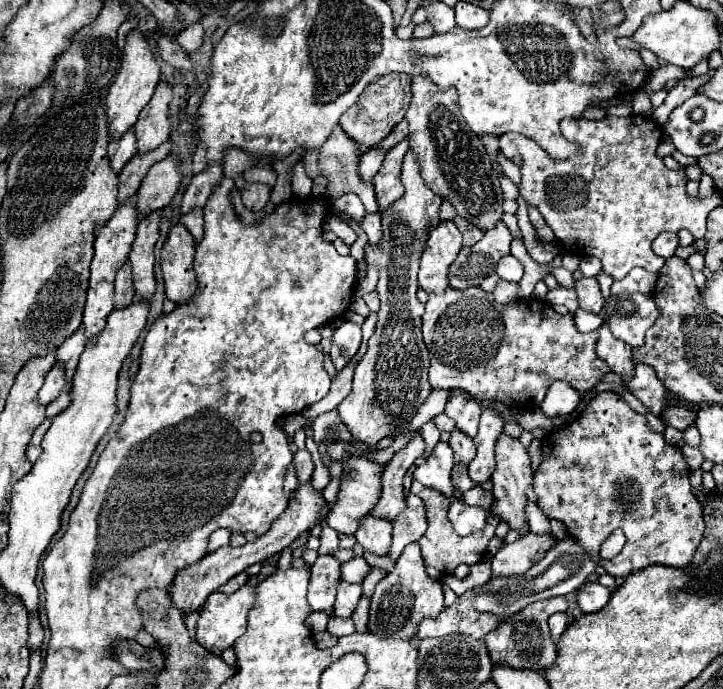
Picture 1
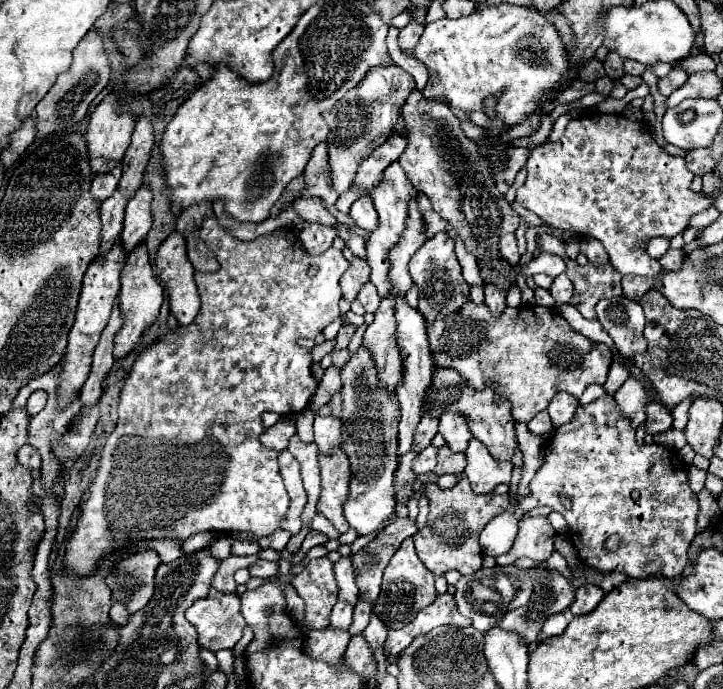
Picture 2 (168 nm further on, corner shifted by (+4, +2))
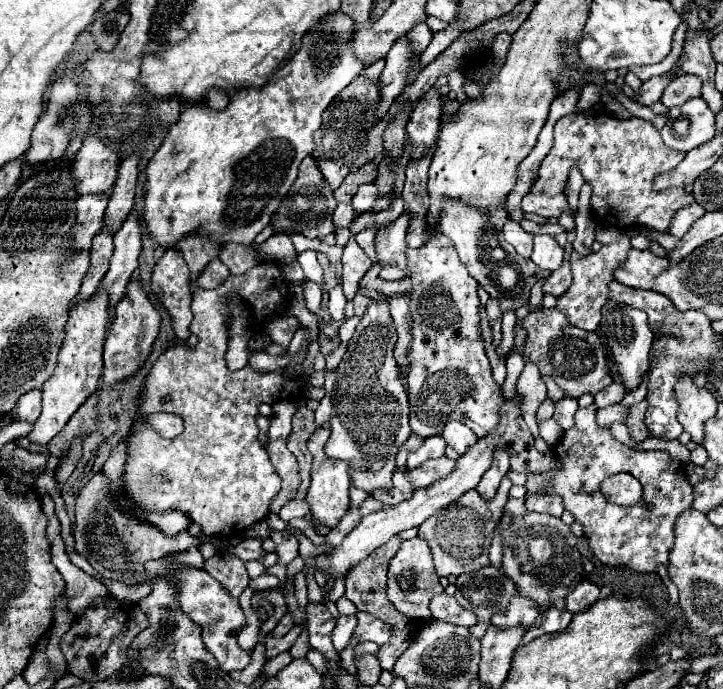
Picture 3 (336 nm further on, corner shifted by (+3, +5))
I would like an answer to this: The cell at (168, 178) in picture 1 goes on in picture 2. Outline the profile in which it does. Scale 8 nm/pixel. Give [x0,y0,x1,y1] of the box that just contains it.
[120,185,152,253]

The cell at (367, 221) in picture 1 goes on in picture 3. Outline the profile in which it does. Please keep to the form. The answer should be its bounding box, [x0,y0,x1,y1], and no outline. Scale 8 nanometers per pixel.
[351,184,377,212]

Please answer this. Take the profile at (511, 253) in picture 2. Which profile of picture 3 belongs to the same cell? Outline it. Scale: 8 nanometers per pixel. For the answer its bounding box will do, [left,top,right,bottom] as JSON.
[505,220,533,258]

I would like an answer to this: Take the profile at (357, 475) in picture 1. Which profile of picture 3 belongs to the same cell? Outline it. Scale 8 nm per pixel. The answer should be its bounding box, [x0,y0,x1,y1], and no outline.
[305,428,351,528]

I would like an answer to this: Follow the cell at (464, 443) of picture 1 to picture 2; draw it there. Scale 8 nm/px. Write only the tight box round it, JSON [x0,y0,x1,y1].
[434,445,466,475]

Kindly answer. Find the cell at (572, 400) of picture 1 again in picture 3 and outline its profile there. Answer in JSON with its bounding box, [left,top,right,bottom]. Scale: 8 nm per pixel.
[553,396,577,430]

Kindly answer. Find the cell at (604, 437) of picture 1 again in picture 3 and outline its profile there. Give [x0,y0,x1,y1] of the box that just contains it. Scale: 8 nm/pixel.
[525,406,693,572]

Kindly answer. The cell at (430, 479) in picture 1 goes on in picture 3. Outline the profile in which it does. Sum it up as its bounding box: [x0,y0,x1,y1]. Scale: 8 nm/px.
[407,436,445,468]

